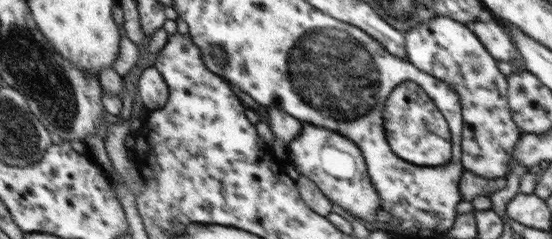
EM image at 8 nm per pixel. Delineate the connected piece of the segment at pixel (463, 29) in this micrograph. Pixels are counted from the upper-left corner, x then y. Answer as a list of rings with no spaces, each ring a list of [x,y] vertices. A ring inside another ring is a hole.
[[[438,16],[419,24],[403,33],[408,61],[421,72],[434,76],[447,83],[459,95],[461,101],[462,128],[462,165],[483,178],[506,177],[511,172],[512,152],[521,135],[520,128],[513,120],[508,106],[508,80],[497,67],[496,60],[485,50],[479,38],[473,34],[468,24],[457,22],[447,16]]]

